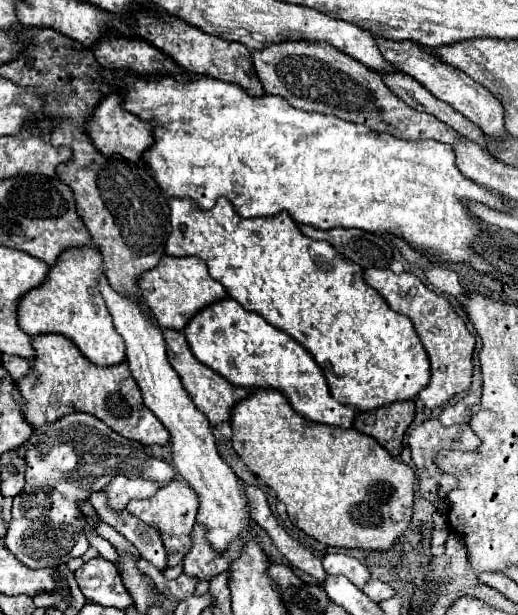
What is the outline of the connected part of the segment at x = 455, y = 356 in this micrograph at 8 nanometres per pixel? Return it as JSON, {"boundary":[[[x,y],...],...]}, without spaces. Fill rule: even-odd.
{"boundary":[[[366,270],[364,280],[372,284],[380,292],[380,296],[390,304],[390,308],[398,314],[404,314],[412,320],[432,366],[430,382],[424,390],[420,390],[418,398],[426,408],[440,408],[444,402],[448,402],[454,394],[464,392],[470,388],[472,382],[472,354],[476,346],[476,338],[468,332],[466,322],[456,314],[456,310],[450,306],[450,302],[428,290],[418,276],[410,272],[394,274],[392,270]]]}

